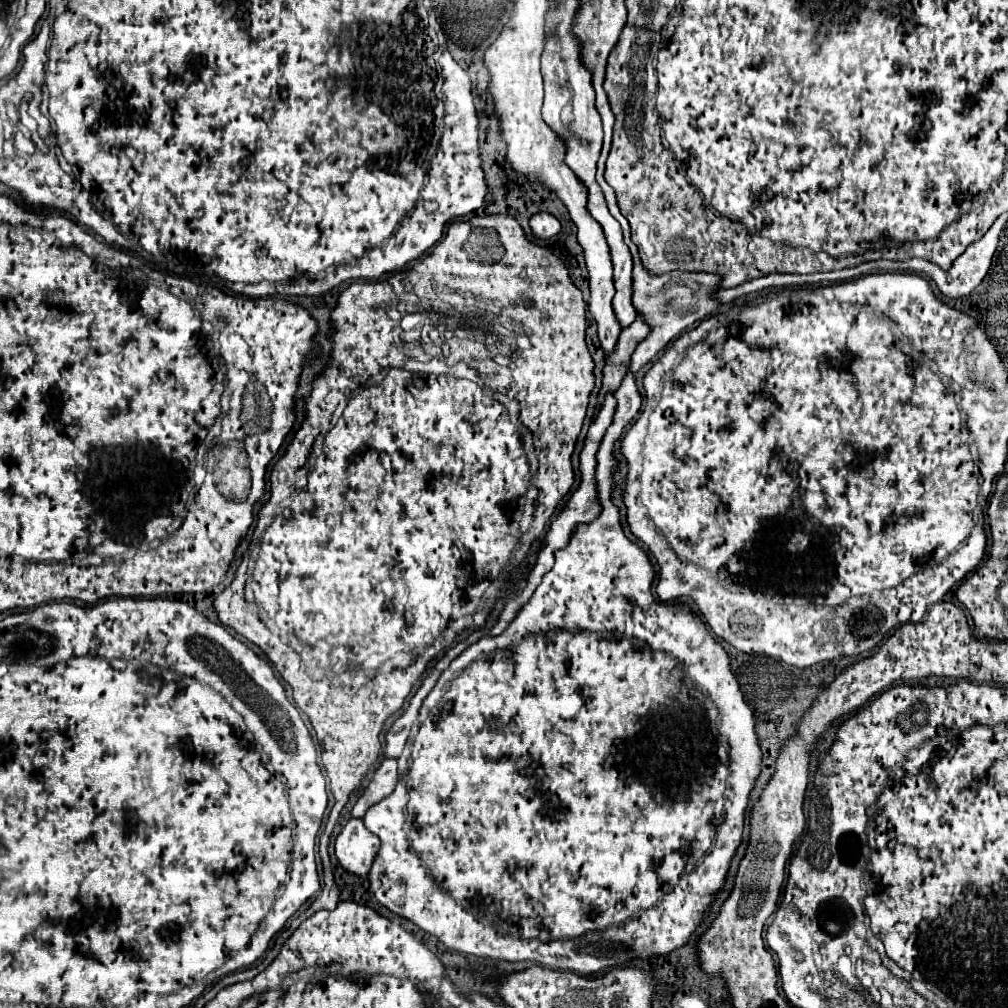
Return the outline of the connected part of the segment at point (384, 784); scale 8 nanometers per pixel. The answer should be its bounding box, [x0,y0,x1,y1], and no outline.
[351,760,399,818]

